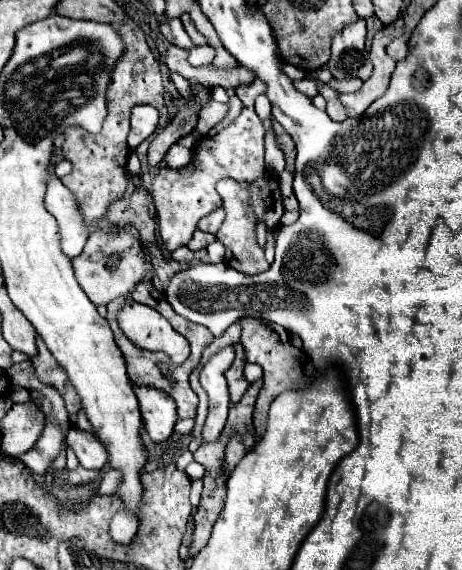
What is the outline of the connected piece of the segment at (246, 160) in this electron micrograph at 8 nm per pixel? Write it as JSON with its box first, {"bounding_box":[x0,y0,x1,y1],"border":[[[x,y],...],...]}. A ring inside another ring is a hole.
{"bounding_box":[152,79,264,251],"border":[[[256,79],[248,87],[238,87],[236,95],[244,103],[244,109],[238,119],[234,119],[226,129],[222,129],[216,135],[204,135],[196,147],[192,149],[192,161],[182,169],[160,169],[158,175],[152,181],[152,197],[158,211],[158,225],[160,225],[160,237],[162,245],[168,251],[178,249],[180,245],[186,245],[192,239],[192,233],[196,231],[196,225],[202,217],[212,213],[222,205],[220,195],[216,193],[214,185],[222,177],[233,178],[241,182],[252,183],[264,175],[264,127],[260,117],[254,111],[254,99],[264,93],[264,83]]]}

